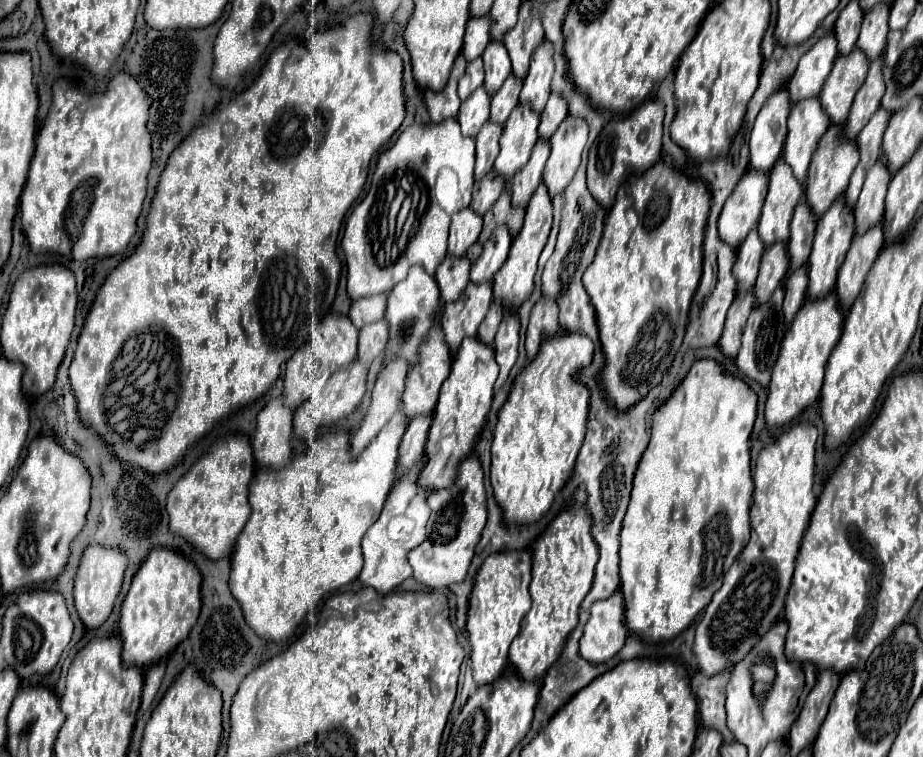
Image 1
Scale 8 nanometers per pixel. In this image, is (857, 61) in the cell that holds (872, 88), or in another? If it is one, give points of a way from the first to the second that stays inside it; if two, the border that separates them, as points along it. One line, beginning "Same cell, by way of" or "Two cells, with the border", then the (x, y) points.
Two cells, with the border (844, 126), (857, 91), (865, 82), (871, 60)

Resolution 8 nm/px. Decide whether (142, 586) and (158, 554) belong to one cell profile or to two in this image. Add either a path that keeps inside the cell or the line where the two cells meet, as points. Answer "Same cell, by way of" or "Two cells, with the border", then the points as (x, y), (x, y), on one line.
Same cell, by way of (150, 569)

